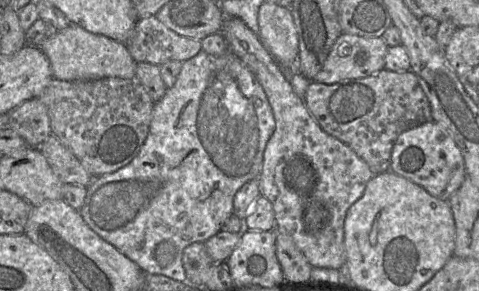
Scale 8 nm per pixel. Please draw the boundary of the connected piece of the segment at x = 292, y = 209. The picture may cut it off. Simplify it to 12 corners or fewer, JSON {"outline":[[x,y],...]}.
{"outline":[[259,36],[229,51],[275,118],[259,177],[313,267],[345,265],[344,221],[373,172],[326,133]]}

